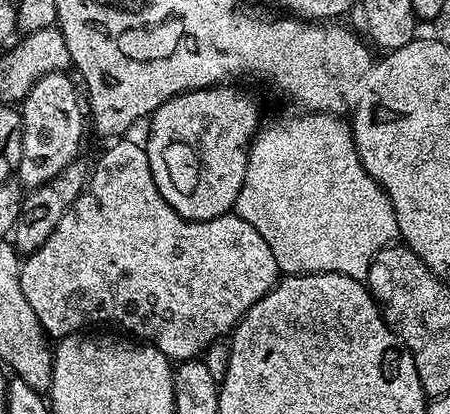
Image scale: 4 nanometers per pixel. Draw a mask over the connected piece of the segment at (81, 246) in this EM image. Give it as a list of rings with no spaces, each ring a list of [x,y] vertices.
[[[131,138],[116,139],[112,143],[115,144],[112,148],[104,150],[103,157],[96,162],[95,168],[93,164],[89,172],[89,183],[84,192],[71,203],[71,208],[65,210],[61,222],[57,222],[57,230],[53,230],[53,234],[45,238],[45,246],[30,253],[22,261],[19,269],[19,285],[25,298],[29,298],[29,306],[33,306],[33,314],[37,314],[43,331],[48,337],[73,336],[82,333],[86,329],[83,328],[86,324],[103,324],[106,320],[116,320],[127,331],[124,333],[134,334],[140,341],[154,344],[155,348],[161,350],[161,354],[165,354],[168,360],[172,362],[193,360],[202,357],[209,345],[222,341],[224,337],[234,332],[241,317],[279,283],[281,273],[277,266],[277,258],[273,258],[273,250],[269,250],[265,238],[261,238],[261,234],[257,234],[257,230],[253,230],[253,226],[249,226],[245,218],[228,214],[212,220],[185,220],[177,215],[173,206],[165,202],[161,190],[157,190],[157,182],[153,178],[147,161],[146,147],[142,143],[134,144],[133,141],[127,139]]]

